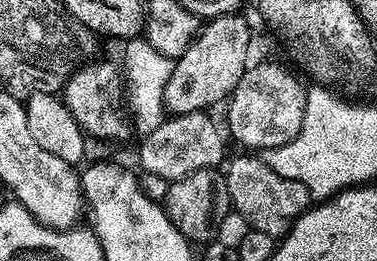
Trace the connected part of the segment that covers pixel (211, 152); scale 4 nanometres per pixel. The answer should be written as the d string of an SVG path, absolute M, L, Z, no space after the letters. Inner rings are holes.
M201 111L184 116L172 115L164 119L162 124L158 124L152 132L142 137L144 140L139 148L138 167L149 174L161 174L161 178L170 182L185 178L203 168L215 168L219 163L222 165L224 133L221 128L219 133L218 126L207 116L210 115L206 111Z

